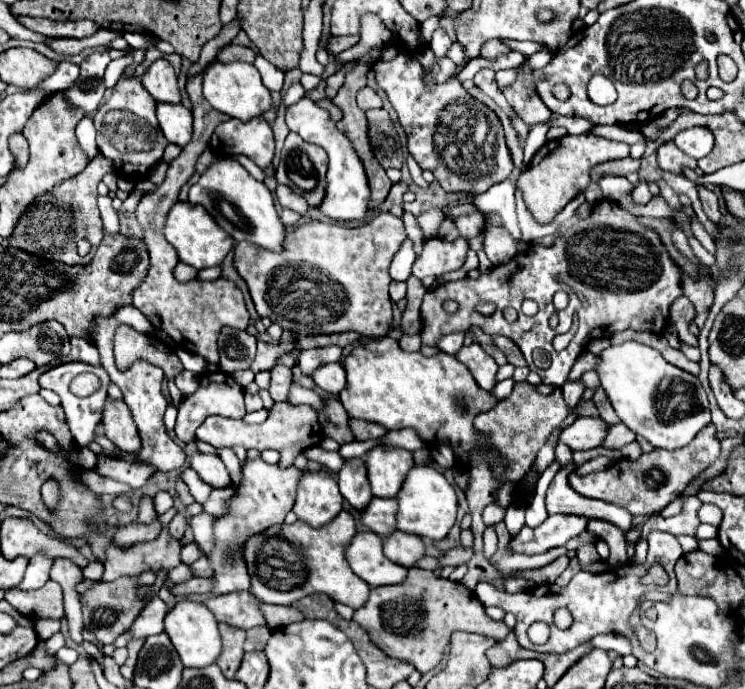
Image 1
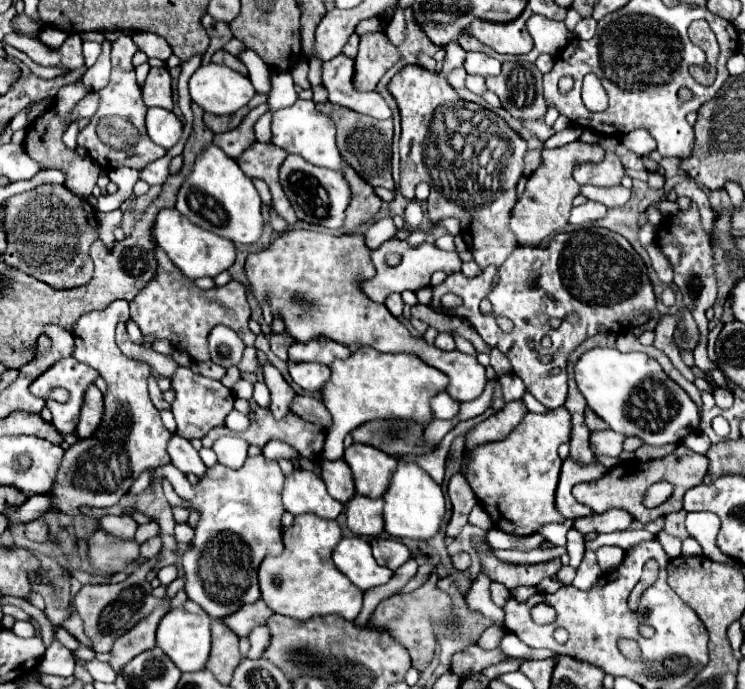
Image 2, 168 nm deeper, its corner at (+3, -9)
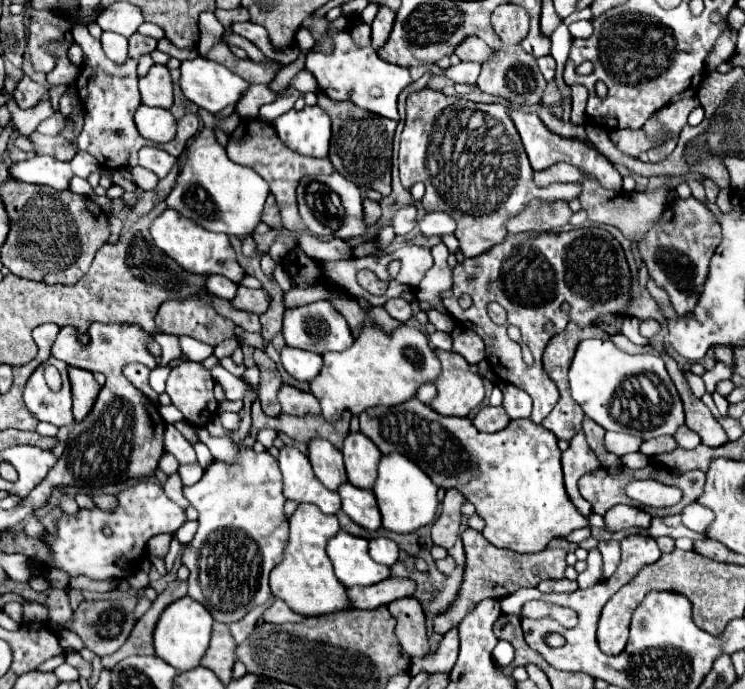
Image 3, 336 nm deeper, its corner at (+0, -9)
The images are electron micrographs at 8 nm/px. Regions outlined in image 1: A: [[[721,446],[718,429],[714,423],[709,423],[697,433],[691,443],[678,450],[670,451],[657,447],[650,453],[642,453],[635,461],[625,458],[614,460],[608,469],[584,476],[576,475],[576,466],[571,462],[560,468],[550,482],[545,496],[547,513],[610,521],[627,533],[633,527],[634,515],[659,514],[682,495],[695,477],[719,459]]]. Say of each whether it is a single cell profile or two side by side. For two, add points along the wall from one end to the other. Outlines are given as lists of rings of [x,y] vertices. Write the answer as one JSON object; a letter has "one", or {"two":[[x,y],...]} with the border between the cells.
{"A":{"two":[[575,472],[567,477],[567,482],[574,490],[591,498],[619,504],[633,515]]}}

